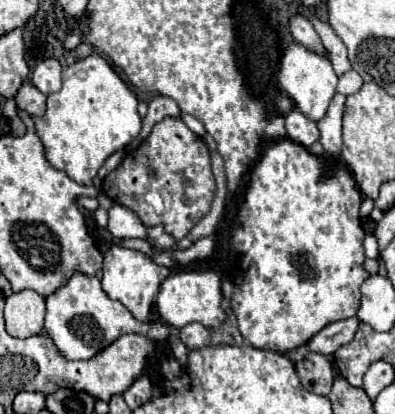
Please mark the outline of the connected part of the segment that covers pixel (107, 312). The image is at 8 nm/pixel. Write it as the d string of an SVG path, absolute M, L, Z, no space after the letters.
M75 273L67 285L57 289L47 297L47 315L45 315L45 331L53 339L55 347L63 357L71 361L85 361L95 357L95 353L103 351L115 339L125 333L139 333L154 341L169 341L171 331L161 321L139 321L135 319L125 305L109 299L101 289L97 277Z

